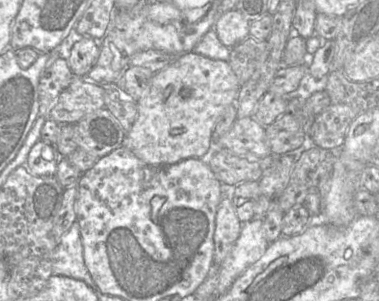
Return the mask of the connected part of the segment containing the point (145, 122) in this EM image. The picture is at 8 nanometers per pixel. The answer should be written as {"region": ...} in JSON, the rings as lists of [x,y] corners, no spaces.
{"region":[[[195,52],[182,54],[181,56],[177,57],[168,67],[154,74],[145,94],[137,101],[137,119],[131,130],[126,133],[123,146],[131,150],[136,157],[149,165],[172,165],[189,158],[207,159],[215,148],[212,140],[214,127],[223,111],[228,106],[235,104],[240,87],[241,84],[228,61],[213,60]]]}

